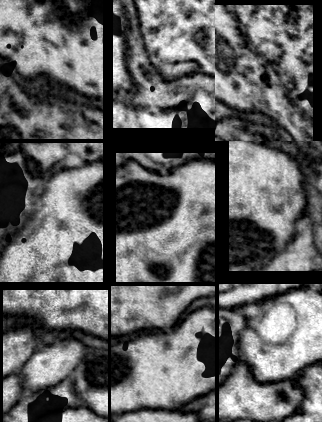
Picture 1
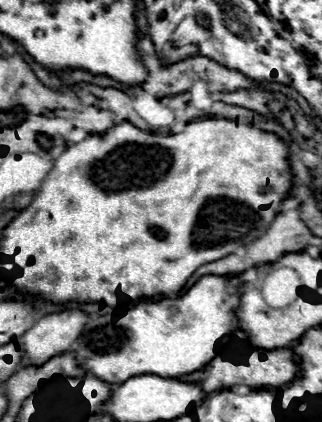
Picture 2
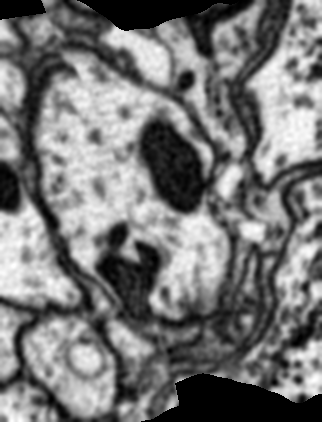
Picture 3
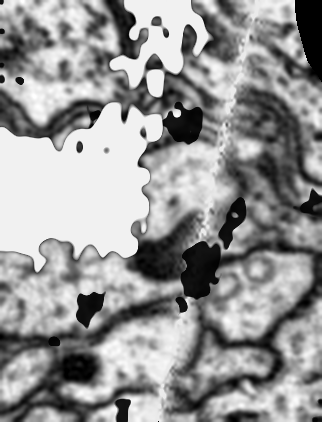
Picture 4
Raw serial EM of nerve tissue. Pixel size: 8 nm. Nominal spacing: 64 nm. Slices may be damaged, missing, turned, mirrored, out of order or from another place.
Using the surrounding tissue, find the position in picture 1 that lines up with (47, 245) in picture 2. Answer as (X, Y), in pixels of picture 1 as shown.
(33, 276)

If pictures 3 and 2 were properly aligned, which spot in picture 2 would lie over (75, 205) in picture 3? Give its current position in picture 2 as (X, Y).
(124, 275)

